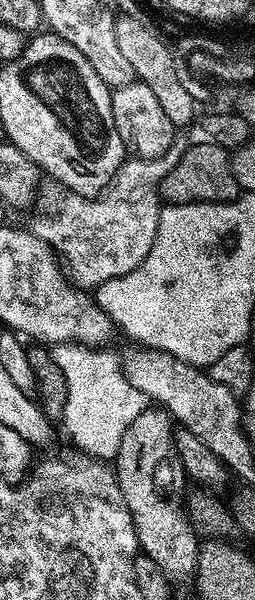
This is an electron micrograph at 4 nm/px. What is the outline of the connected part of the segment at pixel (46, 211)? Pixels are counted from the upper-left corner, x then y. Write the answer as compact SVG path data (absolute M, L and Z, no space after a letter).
M176 144L169 148L160 158L136 158L128 157L117 168L111 181L104 187L101 194L93 198L86 198L80 194L59 192L63 194L51 194L39 202L39 211L31 218L29 229L36 234L42 242L46 242L56 255L61 259L70 281L74 285L88 291L94 291L105 284L105 280L120 278L129 272L133 272L145 260L145 256L153 248L153 240L157 236L157 224L159 223L159 211L161 199L159 197L159 185L161 180L177 164L177 160L183 155L184 147Z

